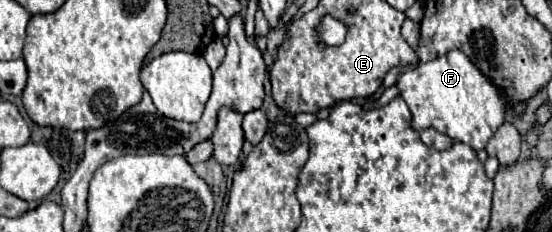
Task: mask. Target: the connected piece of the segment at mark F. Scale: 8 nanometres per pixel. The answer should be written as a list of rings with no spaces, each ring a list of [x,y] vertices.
[[[456,49],[432,61],[418,63],[414,69],[408,69],[398,77],[396,87],[400,89],[400,97],[410,107],[412,129],[424,131],[432,127],[450,139],[468,143],[474,151],[486,147],[488,139],[504,123],[508,109],[504,95],[500,95],[496,87],[492,87],[492,83],[480,75],[478,67],[462,51]]]

